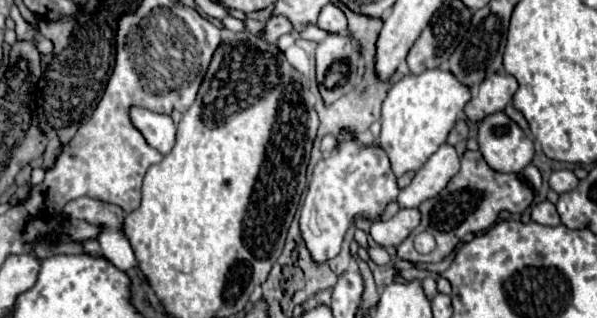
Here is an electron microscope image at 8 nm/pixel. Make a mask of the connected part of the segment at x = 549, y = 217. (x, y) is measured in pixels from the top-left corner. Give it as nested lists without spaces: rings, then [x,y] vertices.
[[[549,201],[537,203],[531,211],[531,219],[539,225],[559,225],[561,223],[561,217],[559,217],[555,205],[549,203]]]

